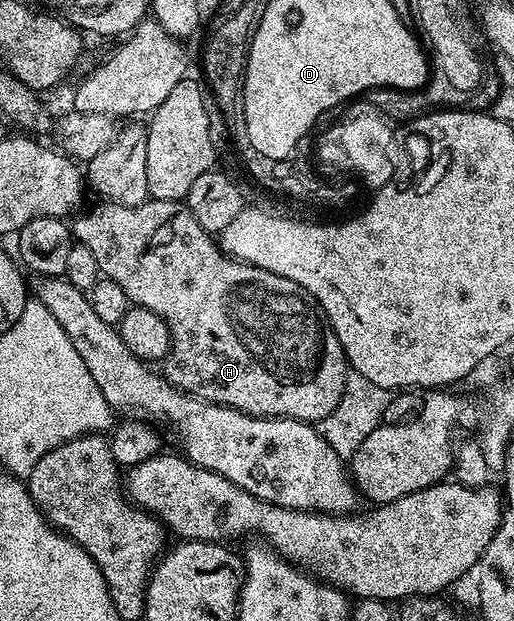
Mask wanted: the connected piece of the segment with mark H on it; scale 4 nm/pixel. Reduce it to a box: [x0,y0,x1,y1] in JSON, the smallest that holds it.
[72,198,348,425]

